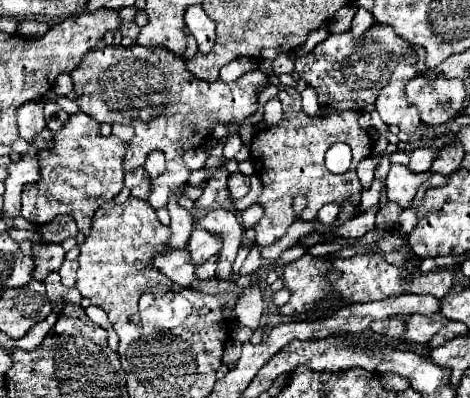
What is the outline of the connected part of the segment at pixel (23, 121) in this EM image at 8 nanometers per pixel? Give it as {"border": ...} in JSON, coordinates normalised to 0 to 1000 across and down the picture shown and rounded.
{"border":[[[94,249],[60,254],[60,259],[51,259],[51,269],[43,269],[43,279],[38,279],[38,324],[43,324],[43,339],[60,359],[68,359],[72,344],[81,344],[89,334],[89,324],[98,324]]]}

